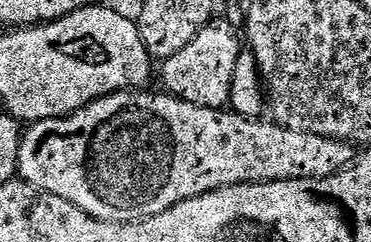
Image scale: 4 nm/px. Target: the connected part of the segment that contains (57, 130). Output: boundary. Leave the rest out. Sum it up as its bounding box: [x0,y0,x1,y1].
[18,89,355,223]

